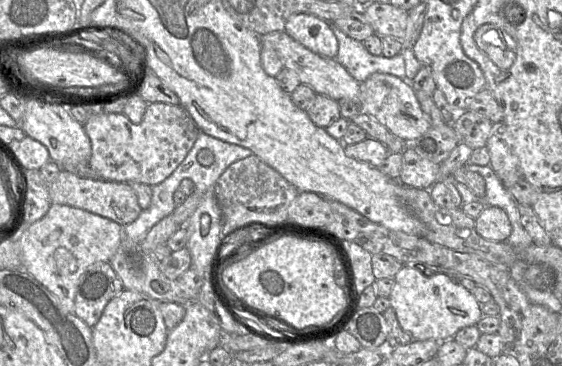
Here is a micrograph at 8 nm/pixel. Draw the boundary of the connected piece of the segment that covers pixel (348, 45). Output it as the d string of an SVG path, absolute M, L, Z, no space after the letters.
M334 22L329 23L338 40L338 53L335 59L357 82L366 81L374 73L387 73L408 81L401 53L392 58L374 56L365 49L363 42L347 36Z

